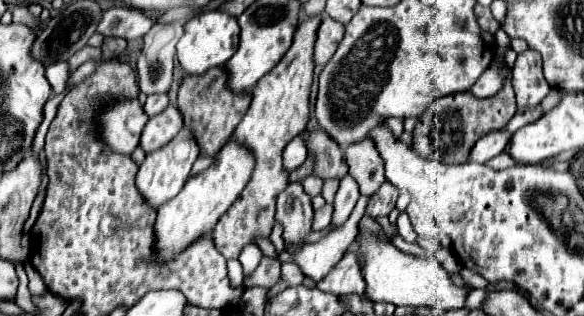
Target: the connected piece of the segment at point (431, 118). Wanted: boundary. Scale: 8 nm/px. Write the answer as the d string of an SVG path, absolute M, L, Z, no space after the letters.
M503 63L501 71L505 73L507 79L505 79L503 91L499 91L495 97L477 99L477 97L473 97L473 93L455 93L455 95L435 99L425 109L425 113L419 115L419 121L413 129L411 149L429 161L443 161L449 165L467 163L471 145L475 145L475 141L479 137L487 135L489 131L503 129L517 111L515 93L511 87L511 69L507 69L507 65Z

